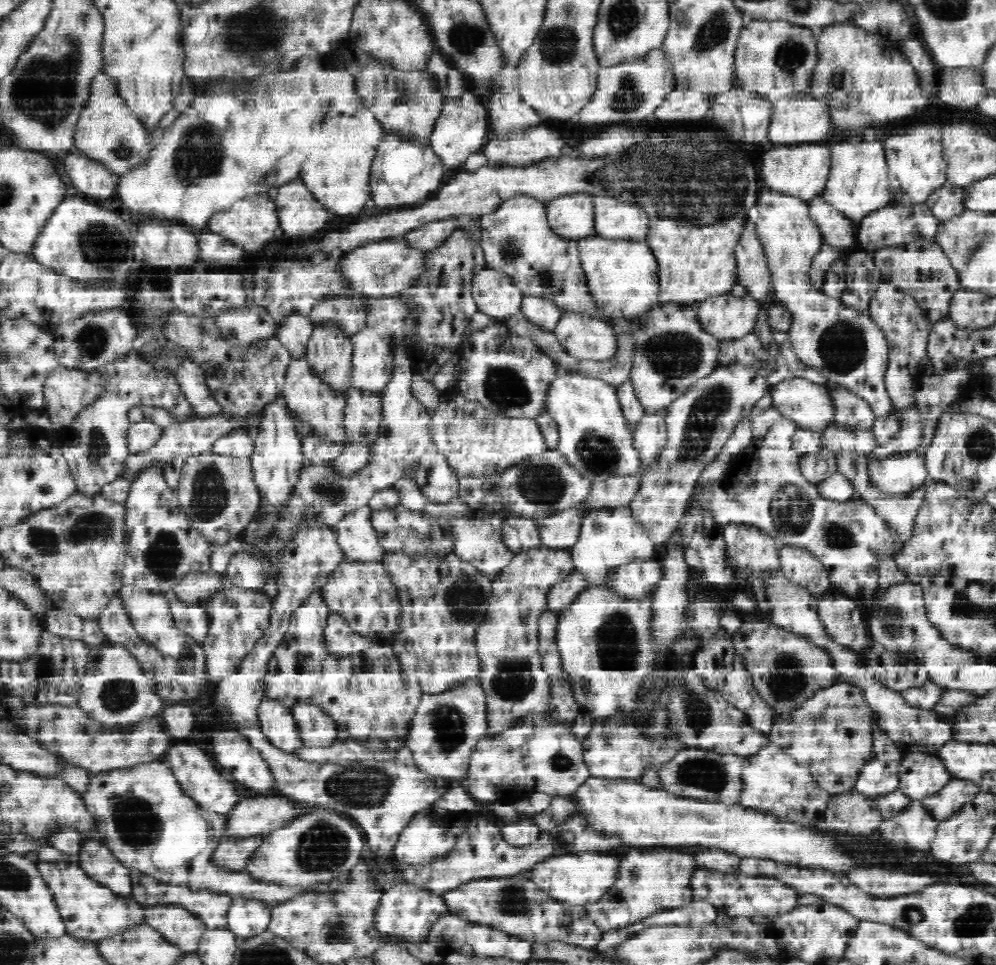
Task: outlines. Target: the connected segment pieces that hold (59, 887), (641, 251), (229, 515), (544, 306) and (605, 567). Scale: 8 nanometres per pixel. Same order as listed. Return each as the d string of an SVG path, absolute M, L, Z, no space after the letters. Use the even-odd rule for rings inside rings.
M39 858L35 864L37 872L49 884L55 901L59 903L59 909L67 921L67 932L76 938L104 938L105 935L126 930L128 926L132 926L132 922L140 922L140 918L144 918L142 906L138 906L134 900L120 900L121 896L115 895L109 888L92 879L76 862Z
M598 234L579 238L581 268L594 311L610 325L630 322L648 314L659 294L656 256L646 237L640 239L604 238Z
M214 452L189 456L176 491L192 526L207 540L218 544L240 537L253 522L260 504L249 457L236 458Z
M524 296L521 312L544 331L553 332L560 321L563 310L555 303L538 296Z
M628 507L590 510L584 517L581 530L579 540L570 549L575 568L582 571L592 585L606 585L614 581L618 570L629 562L658 557L660 548L632 517Z

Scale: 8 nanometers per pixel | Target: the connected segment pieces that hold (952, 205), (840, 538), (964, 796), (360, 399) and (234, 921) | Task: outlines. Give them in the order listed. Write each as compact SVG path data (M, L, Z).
M949 182L936 187L936 190L932 190L925 203L939 220L960 214L961 210L965 208L962 187Z
M789 416L776 419L770 432L759 441L752 442L747 453L737 460L736 467L728 471L728 488L716 488L716 481L703 496L709 504L712 516L718 524L754 525L761 528L772 538L785 545L796 546L809 550L828 569L829 579L834 588L842 588L850 598L866 600L872 598L878 588L880 578L880 560L894 558L904 546L907 536L887 518L879 514L877 508L859 497L853 497L838 502L820 496L816 485L810 482L802 473L800 459L802 456L793 447L793 434L798 430L797 422Z
M951 778L935 794L920 800L928 814L937 821L948 818L979 792L978 785L962 778Z
M349 386L343 420L345 438L350 443L364 445L368 449L369 459L380 438L383 406L382 392L360 390Z
M234 900L230 903L225 928L238 939L246 939L267 930L270 907L256 900Z

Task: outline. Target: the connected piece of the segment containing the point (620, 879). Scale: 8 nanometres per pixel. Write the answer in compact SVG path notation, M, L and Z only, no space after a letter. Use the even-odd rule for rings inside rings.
M640 847L628 848L626 854L617 860L617 878L598 900L588 903L588 914L604 930L622 928L642 918L674 908L688 907L694 896L690 886L692 870L697 864L690 854L682 852L640 852Z

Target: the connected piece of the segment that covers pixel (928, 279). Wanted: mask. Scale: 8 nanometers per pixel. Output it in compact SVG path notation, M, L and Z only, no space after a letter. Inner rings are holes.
M918 238L906 244L884 246L876 252L876 267L882 271L883 279L904 290L916 301L916 308L921 309L921 317L928 325L940 322L948 317L952 298L963 290L959 272L952 265L951 259L944 253L943 246L934 238Z

